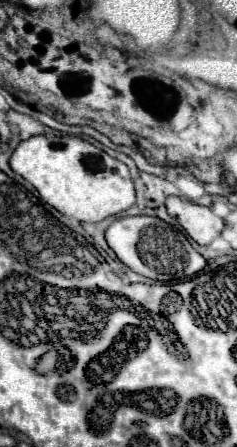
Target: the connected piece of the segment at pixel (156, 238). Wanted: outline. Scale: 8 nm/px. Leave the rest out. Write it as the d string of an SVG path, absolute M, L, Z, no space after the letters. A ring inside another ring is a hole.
M146 215L116 219L106 229L106 241L110 249L116 253L116 257L132 271L164 283L176 283L188 279L198 271L202 271L206 265L206 259L190 245L184 231L176 229L174 225L168 225L162 219L154 219Z

